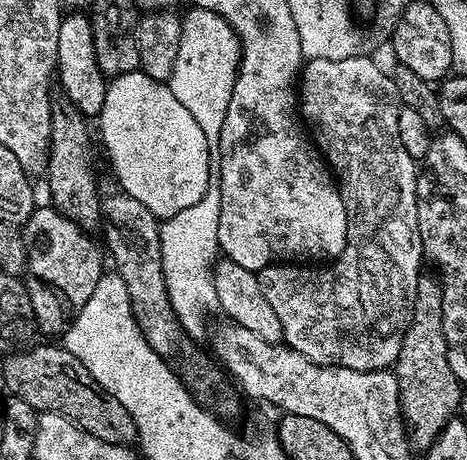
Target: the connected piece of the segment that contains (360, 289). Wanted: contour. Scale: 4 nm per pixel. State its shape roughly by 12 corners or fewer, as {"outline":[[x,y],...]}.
{"outline":[[368,54],[303,65],[348,241],[259,272],[310,362],[395,365],[422,275],[417,161]]}

